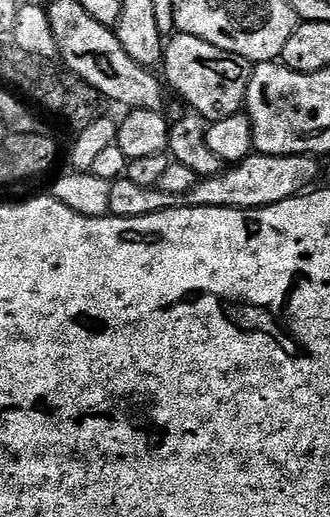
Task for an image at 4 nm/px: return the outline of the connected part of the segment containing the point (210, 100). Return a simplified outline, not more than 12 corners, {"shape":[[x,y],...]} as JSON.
{"shape":[[178,32],[165,81],[203,121],[239,115],[252,62]]}

